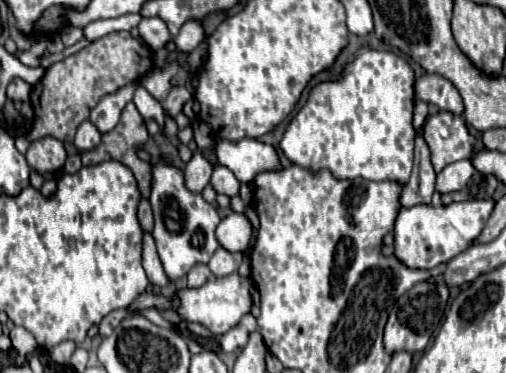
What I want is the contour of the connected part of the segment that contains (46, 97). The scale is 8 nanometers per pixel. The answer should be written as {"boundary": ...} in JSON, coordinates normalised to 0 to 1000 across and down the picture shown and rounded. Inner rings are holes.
{"boundary":[[[251,83],[215,88],[125,164],[105,169],[89,190],[85,212],[65,233],[61,282],[69,292],[69,335],[53,373],[73,378],[81,367],[109,367],[117,378],[144,378],[152,340],[172,319],[176,292],[184,292],[204,255],[227,249],[251,223],[287,206],[298,185],[298,131]]]}

